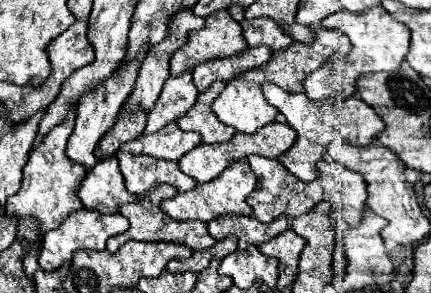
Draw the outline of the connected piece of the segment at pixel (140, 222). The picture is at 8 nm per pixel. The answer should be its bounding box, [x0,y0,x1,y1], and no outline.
[107,186,215,254]

